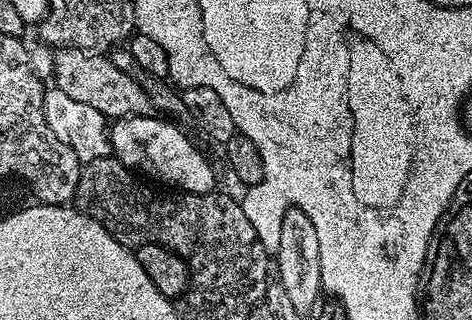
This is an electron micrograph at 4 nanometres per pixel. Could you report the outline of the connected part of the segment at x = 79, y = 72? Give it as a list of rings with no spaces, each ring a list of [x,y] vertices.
[[[62,46],[54,56],[53,83],[75,102],[85,102],[100,110],[107,118],[126,120],[129,116],[148,116],[152,109],[148,94],[138,85],[131,73],[120,70],[106,54],[87,54],[83,49]]]

